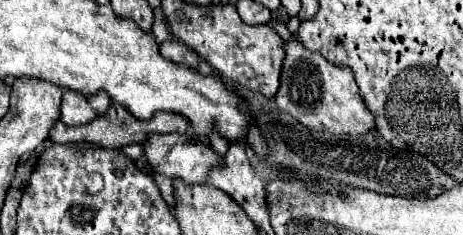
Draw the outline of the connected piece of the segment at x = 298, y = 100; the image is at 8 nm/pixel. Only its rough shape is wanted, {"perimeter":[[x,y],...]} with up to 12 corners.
{"perimeter":[[286,42],[280,110],[312,130],[376,128],[348,66]]}

